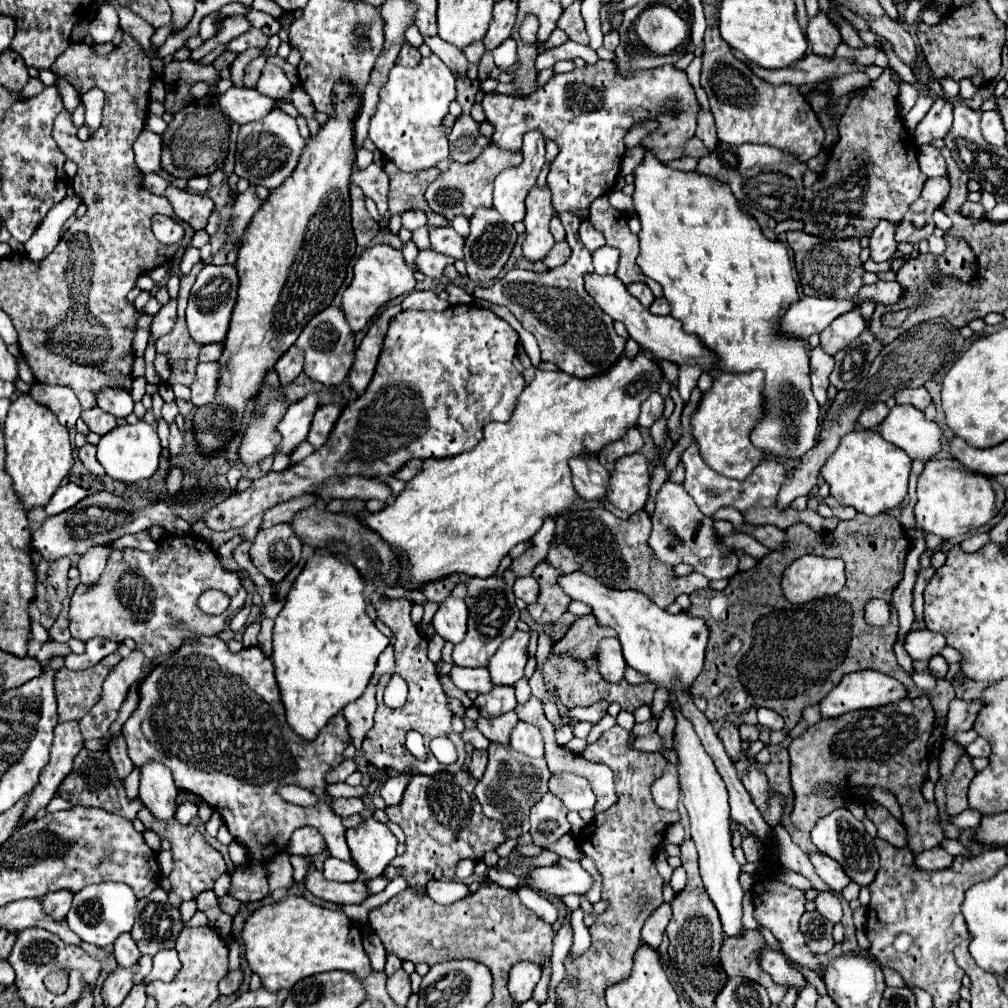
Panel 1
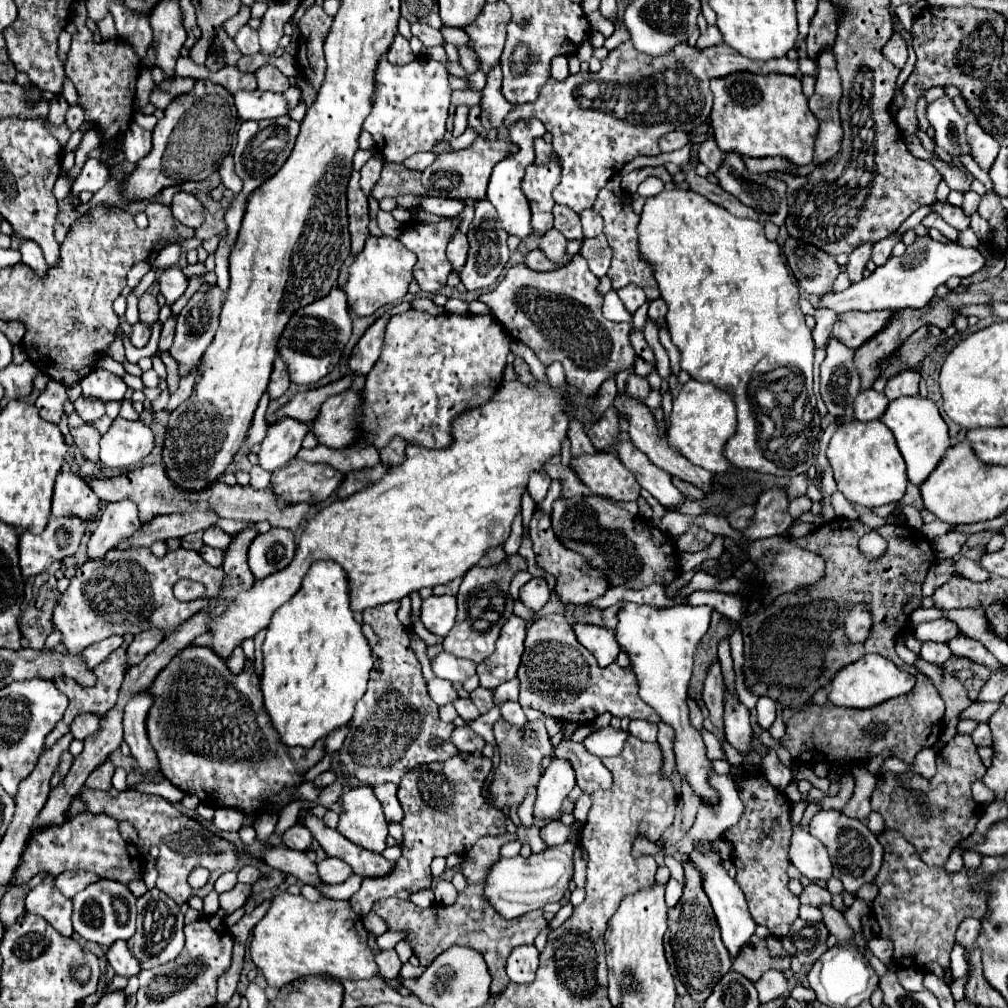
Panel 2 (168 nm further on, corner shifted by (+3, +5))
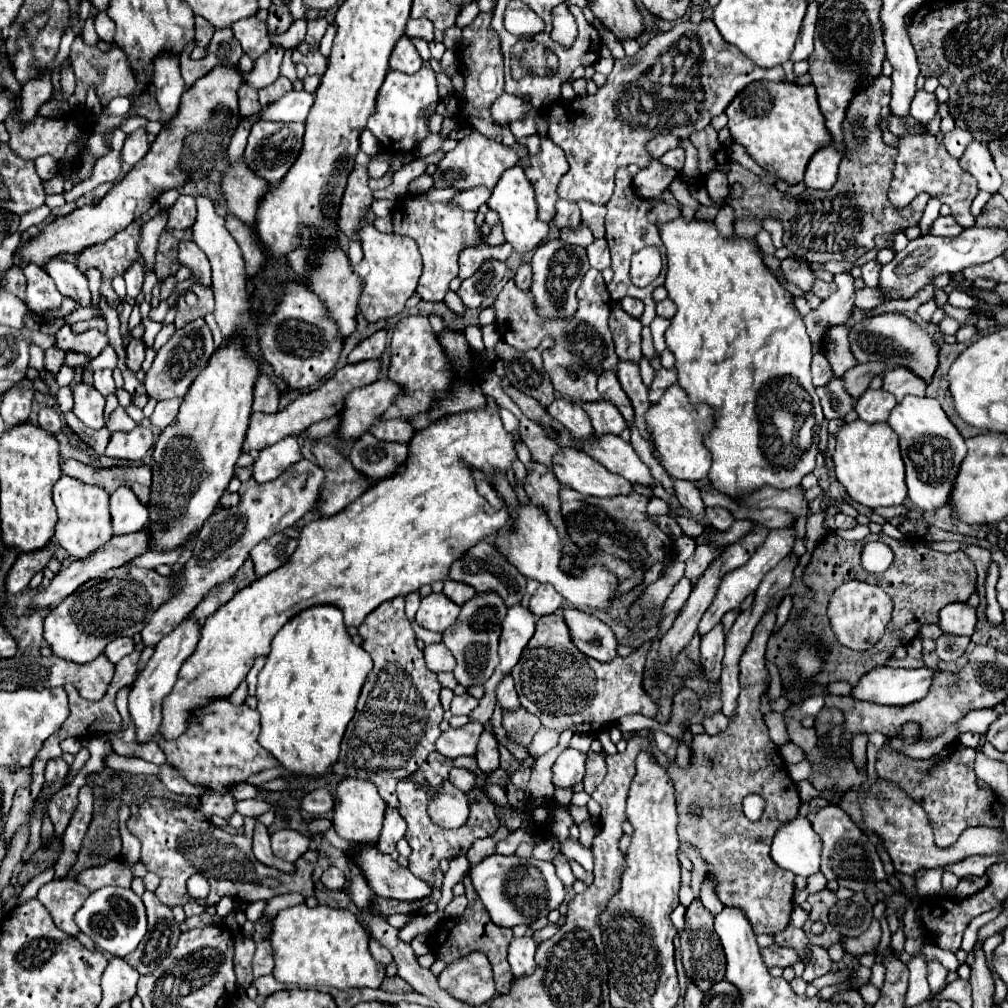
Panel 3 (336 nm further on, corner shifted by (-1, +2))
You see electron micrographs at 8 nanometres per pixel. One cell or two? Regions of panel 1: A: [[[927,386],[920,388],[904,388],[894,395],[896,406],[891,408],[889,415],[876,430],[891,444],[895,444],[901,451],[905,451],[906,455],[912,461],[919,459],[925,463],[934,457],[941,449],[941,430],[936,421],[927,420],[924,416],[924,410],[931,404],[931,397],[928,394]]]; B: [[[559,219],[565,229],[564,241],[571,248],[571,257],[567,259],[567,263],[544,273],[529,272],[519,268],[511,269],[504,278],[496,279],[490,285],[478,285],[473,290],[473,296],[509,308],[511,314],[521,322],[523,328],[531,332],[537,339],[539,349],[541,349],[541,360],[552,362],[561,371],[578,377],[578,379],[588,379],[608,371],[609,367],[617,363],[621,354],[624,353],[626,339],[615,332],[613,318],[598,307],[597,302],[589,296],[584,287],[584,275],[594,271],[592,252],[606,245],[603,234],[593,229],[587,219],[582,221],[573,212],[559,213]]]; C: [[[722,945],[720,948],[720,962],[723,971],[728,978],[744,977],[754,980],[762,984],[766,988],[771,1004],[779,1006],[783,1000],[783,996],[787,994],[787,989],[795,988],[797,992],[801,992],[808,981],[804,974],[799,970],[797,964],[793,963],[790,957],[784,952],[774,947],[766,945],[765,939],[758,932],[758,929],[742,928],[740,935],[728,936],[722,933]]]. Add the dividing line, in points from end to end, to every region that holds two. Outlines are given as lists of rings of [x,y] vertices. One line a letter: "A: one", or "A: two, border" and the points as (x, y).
A: two, border (896, 404), (911, 403), (922, 411)
B: two, border (581, 220), (577, 229), (577, 235), (591, 253)
C: two, border (766, 946), (757, 952), (758, 963), (777, 984), (782, 985), (786, 989)

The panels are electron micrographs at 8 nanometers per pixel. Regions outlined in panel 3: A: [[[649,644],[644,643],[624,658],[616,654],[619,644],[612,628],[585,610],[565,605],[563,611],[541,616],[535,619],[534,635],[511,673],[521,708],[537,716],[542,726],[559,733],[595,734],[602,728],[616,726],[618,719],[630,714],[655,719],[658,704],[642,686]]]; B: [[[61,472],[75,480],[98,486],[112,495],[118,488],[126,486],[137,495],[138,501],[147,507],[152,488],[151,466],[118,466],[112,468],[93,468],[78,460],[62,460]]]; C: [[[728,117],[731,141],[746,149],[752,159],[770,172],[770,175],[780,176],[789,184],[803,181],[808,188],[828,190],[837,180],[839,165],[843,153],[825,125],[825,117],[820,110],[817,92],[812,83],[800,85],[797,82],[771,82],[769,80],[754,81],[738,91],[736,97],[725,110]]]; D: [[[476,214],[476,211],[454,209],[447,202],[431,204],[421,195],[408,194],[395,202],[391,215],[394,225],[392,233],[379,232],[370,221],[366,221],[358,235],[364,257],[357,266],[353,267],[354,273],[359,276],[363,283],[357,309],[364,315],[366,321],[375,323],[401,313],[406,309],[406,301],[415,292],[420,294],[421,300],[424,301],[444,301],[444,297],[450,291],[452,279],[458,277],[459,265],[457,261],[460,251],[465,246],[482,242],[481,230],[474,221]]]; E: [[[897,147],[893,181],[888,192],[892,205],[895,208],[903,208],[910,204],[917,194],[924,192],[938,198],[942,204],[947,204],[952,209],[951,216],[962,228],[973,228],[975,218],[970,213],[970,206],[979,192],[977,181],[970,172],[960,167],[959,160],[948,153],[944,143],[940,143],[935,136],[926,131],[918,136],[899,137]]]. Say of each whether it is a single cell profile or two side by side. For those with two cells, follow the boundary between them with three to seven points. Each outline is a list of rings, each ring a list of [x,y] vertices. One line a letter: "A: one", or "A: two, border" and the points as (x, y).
A: two, border (561, 611), (569, 636), (582, 652), (602, 662), (609, 661), (616, 654)
B: one
C: two, border (831, 138), (809, 159), (804, 170), (803, 180)
D: two, border (393, 232), (411, 238), (417, 246), (422, 259), (422, 270), (415, 287), (416, 291)
E: one

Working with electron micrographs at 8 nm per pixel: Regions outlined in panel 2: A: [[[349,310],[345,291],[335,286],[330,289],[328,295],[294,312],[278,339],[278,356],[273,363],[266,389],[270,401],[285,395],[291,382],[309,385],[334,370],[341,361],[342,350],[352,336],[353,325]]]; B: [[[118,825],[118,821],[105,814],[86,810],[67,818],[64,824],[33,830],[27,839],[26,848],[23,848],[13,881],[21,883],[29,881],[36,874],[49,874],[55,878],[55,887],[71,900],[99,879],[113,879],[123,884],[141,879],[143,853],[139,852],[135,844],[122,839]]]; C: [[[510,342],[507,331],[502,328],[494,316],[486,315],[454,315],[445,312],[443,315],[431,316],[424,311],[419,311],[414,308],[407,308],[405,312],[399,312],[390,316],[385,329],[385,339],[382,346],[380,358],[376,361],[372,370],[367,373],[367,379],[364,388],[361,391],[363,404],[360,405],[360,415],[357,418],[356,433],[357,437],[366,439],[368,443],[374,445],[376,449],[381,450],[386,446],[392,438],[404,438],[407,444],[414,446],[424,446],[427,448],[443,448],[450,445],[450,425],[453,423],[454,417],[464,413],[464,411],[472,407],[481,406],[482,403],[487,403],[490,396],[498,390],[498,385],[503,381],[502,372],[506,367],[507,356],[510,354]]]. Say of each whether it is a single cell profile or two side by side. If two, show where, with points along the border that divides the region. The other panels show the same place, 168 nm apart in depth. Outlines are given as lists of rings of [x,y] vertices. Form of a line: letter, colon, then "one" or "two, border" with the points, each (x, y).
A: two, border (279, 355), (285, 365), (290, 382)
B: two, border (54, 877), (62, 871), (80, 869), (89, 870), (103, 878)
C: one

